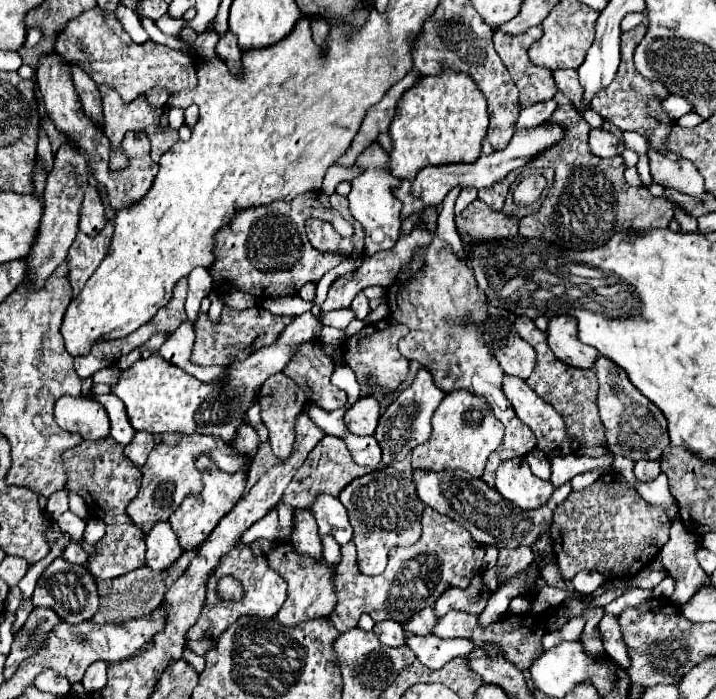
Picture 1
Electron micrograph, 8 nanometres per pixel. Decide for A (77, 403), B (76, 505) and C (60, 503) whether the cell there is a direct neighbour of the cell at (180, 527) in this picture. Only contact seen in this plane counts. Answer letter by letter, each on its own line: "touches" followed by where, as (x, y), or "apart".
A: apart
B: apart
C: apart

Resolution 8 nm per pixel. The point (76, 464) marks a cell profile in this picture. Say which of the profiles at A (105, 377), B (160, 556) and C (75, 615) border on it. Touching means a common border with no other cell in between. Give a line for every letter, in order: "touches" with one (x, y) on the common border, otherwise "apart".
A: apart
B: touches (145, 550)
C: touches (91, 571)

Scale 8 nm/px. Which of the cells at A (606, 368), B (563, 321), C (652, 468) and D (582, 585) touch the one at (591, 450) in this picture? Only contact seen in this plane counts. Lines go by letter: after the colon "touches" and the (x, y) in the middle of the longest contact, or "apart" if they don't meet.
A: touches (598, 410)
B: touches (559, 358)
C: apart
D: apart

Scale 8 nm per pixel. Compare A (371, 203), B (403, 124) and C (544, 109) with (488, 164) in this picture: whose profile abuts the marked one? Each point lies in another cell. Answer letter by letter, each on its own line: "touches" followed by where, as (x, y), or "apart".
A: touches (399, 199)
B: touches (439, 165)
C: touches (532, 126)

